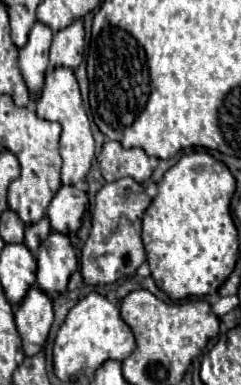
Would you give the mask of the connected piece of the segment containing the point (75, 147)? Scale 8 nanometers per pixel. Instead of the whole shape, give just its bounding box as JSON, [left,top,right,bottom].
[36,67,94,185]

